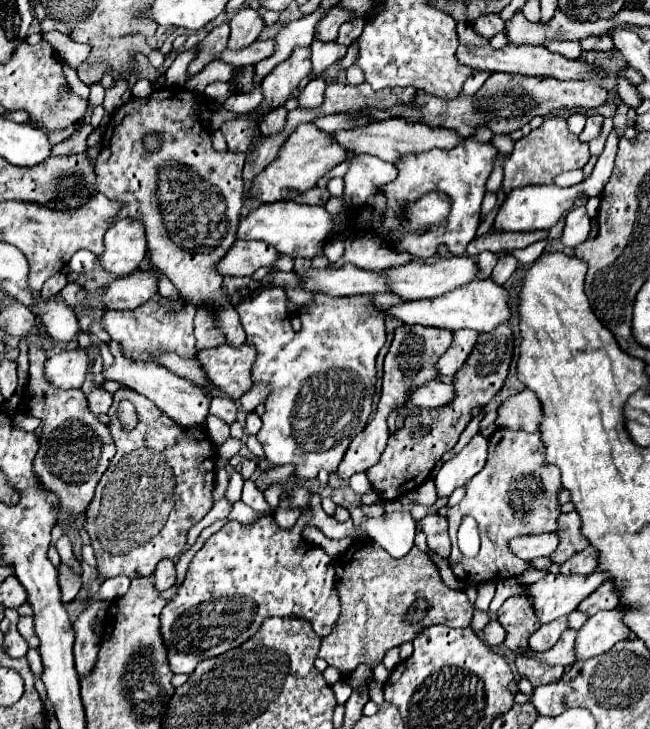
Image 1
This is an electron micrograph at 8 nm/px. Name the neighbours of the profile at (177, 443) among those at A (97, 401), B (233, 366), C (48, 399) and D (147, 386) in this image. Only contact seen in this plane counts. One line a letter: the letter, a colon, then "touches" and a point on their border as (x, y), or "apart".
A: touches (111, 403)
B: apart
C: touches (105, 470)
D: touches (161, 410)

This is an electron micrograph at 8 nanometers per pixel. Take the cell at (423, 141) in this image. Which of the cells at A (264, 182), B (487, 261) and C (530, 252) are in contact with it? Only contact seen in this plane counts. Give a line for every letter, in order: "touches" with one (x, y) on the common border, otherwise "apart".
A: touches (337, 143)
B: apart
C: apart

